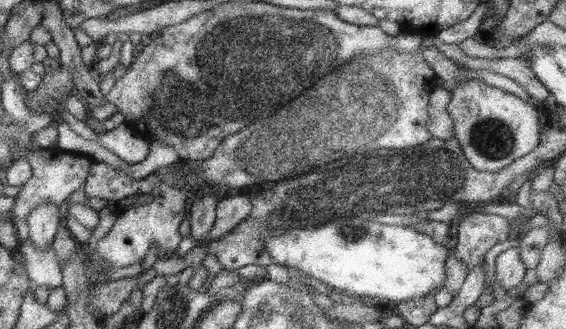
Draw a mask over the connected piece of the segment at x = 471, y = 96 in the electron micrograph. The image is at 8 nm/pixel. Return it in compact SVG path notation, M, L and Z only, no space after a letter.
M478 79L459 82L449 93L450 100L446 105L446 112L453 120L454 138L472 168L496 172L513 160L528 154L539 143L541 130L538 110L534 105Z

